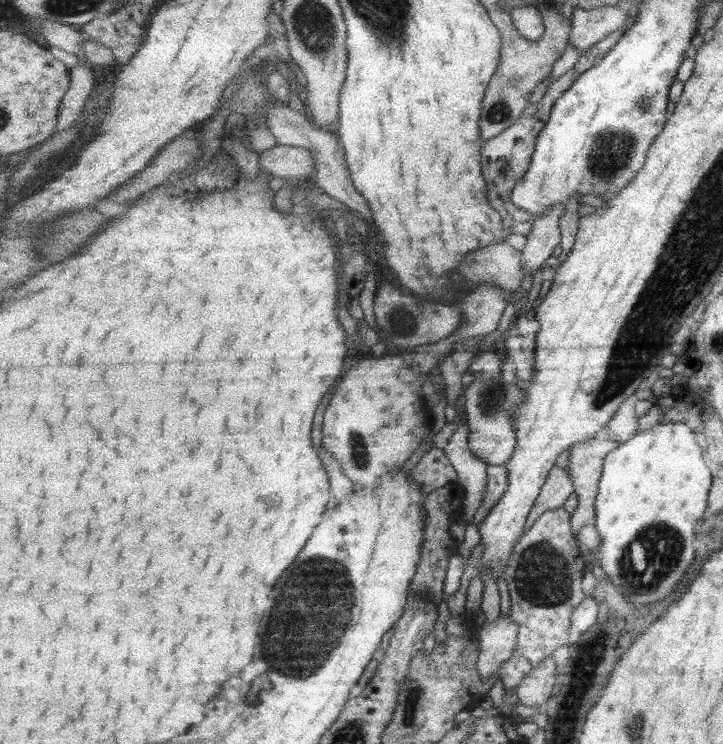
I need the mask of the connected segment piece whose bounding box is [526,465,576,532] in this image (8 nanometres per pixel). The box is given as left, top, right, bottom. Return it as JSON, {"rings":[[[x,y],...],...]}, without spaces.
{"rings":[[[556,465],[549,476],[549,481],[544,485],[537,505],[533,508],[527,531],[545,513],[552,509],[559,509],[565,506],[572,494],[576,493],[575,484],[571,477],[570,468],[563,469]]]}

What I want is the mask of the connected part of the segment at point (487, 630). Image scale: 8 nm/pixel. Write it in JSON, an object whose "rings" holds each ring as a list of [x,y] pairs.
{"rings":[[[511,611],[485,625],[479,632],[481,657],[479,671],[482,678],[492,678],[515,655],[519,643],[519,624],[511,617]]]}

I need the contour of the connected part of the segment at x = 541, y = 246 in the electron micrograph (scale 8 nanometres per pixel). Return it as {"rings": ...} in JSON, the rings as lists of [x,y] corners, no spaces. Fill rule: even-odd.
{"rings":[[[561,202],[544,216],[537,217],[535,227],[532,234],[529,234],[528,242],[523,250],[524,265],[530,273],[529,279],[546,266],[546,262],[552,258],[554,250],[562,244],[560,220],[566,212],[568,212],[566,202]]]}

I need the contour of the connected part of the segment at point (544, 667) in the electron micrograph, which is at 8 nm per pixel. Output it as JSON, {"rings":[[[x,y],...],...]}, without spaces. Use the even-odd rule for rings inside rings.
{"rings":[[[549,656],[540,666],[536,666],[517,688],[521,704],[543,708],[548,701],[556,699],[554,688],[560,682],[556,678],[556,670],[558,666],[552,656]]]}

